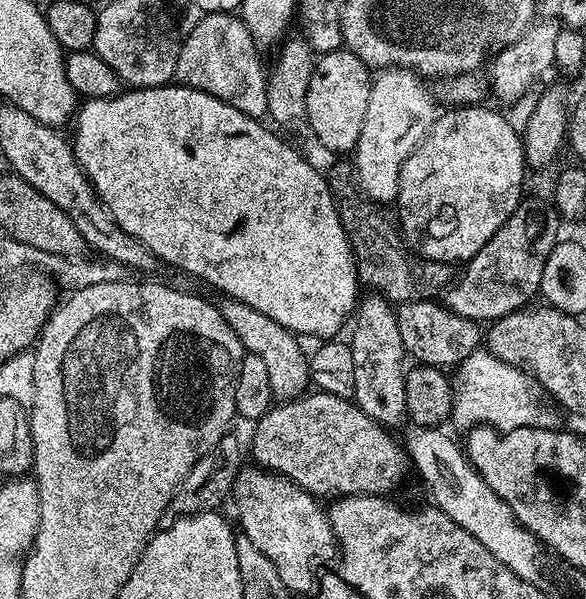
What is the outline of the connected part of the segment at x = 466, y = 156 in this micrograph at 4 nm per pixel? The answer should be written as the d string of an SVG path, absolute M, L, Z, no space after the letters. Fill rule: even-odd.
M457 106L449 110L446 116L438 115L433 121L433 128L425 135L425 141L409 155L407 162L403 162L403 170L399 174L399 190L397 191L395 201L395 215L410 249L416 252L418 256L425 257L426 260L443 260L446 262L461 260L460 262L468 262L472 256L479 254L479 250L483 250L483 246L487 246L489 239L497 233L499 226L503 226L503 222L507 222L507 218L511 218L511 214L523 199L521 187L525 184L527 165L522 133L514 129L502 113L500 116L495 109L485 107Z

